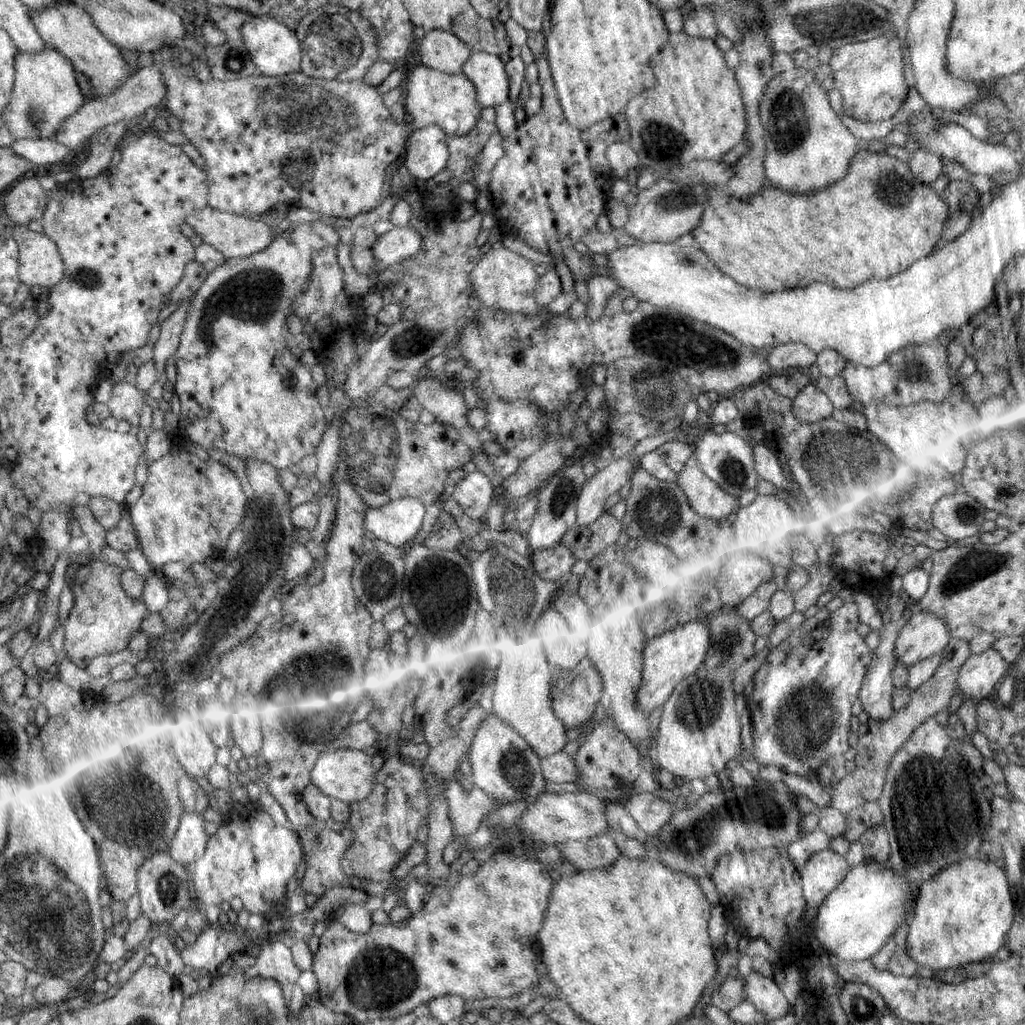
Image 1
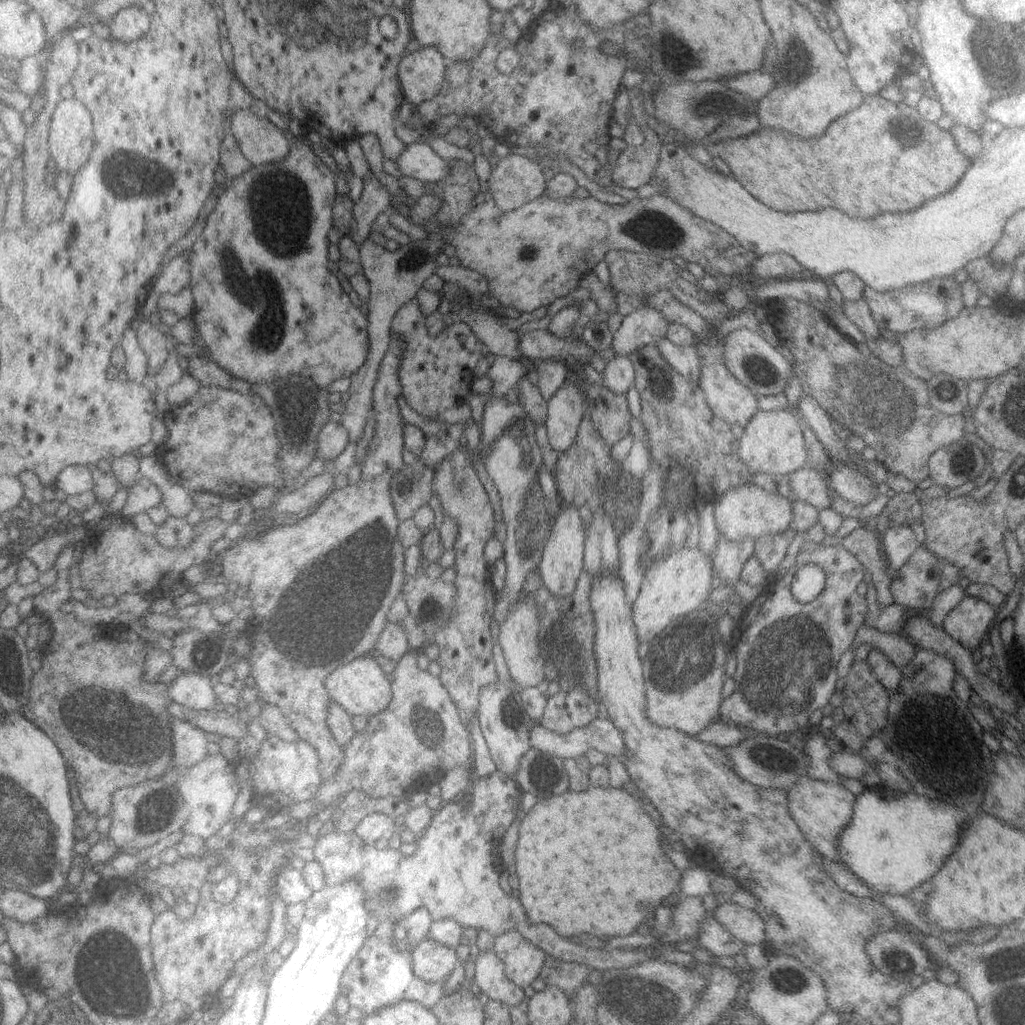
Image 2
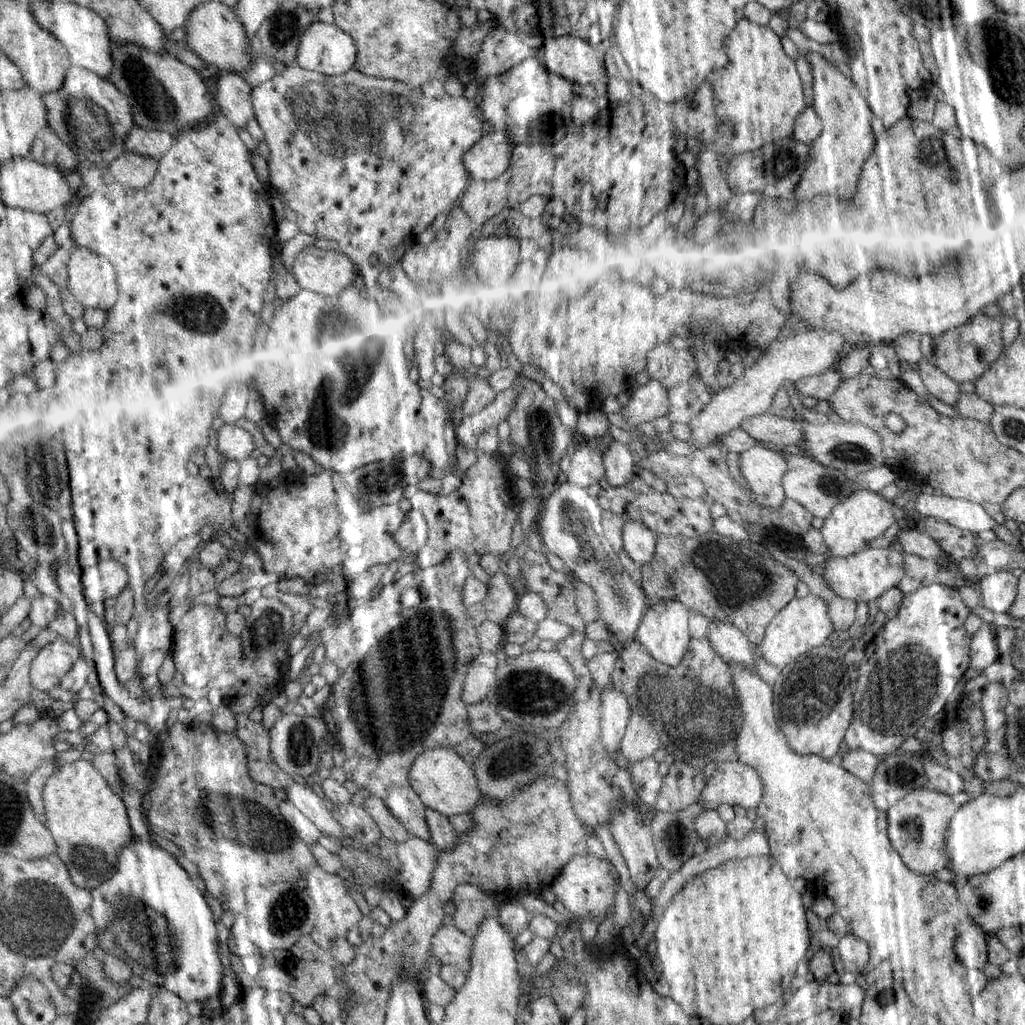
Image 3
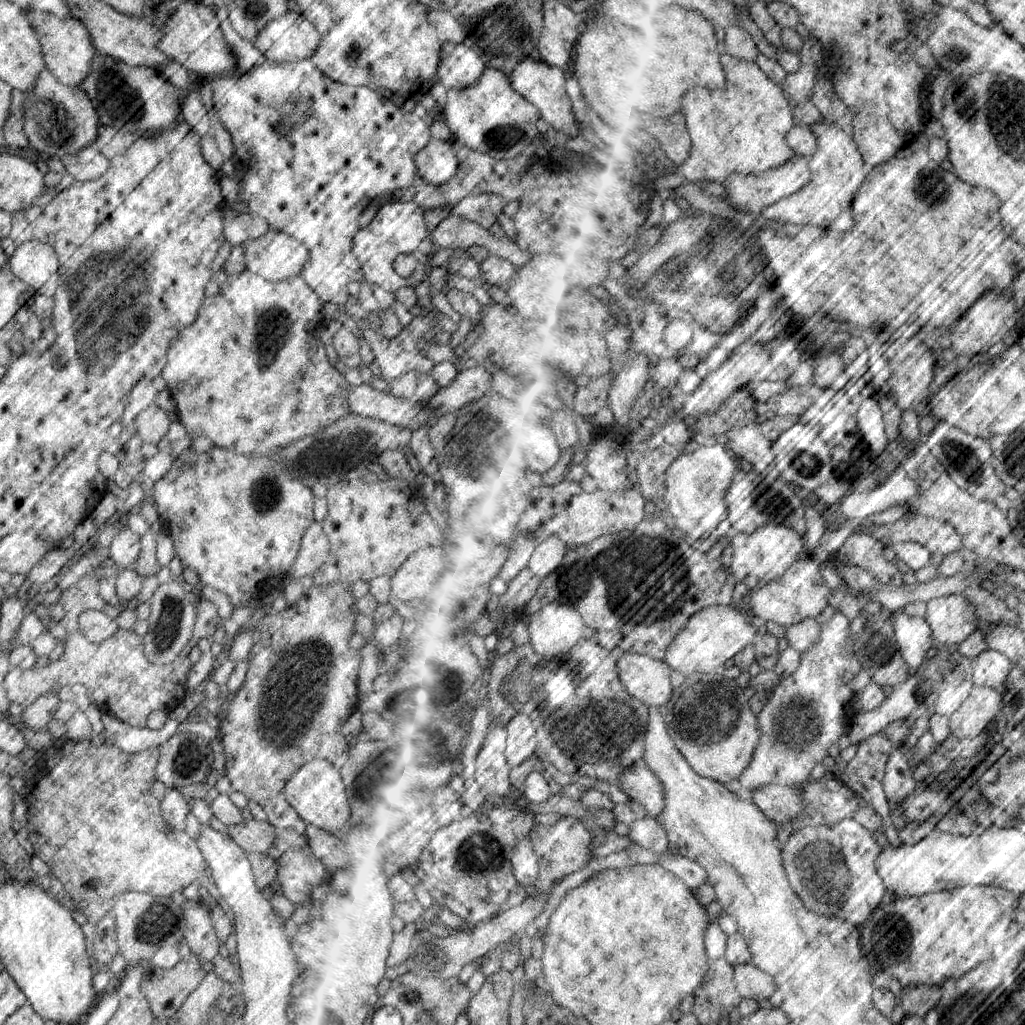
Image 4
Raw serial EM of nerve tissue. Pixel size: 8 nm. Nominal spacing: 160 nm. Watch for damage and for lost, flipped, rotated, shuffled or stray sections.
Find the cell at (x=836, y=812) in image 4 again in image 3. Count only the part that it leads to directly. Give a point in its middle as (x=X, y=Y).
(x=896, y=775)

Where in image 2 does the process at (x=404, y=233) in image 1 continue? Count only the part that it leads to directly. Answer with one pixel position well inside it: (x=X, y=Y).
(x=417, y=161)

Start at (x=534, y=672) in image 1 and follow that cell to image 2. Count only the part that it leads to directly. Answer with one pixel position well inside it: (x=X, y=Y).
(x=519, y=639)

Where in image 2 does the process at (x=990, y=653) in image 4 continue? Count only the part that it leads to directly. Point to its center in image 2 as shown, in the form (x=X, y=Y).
(x=966, y=623)

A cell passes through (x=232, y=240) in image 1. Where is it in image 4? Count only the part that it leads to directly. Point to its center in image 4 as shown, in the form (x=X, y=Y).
(x=276, y=257)

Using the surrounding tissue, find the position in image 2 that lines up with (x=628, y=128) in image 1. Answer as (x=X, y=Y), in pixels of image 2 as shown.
(x=641, y=24)

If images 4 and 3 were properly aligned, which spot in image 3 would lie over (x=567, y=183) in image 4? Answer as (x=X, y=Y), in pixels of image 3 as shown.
(x=613, y=158)

